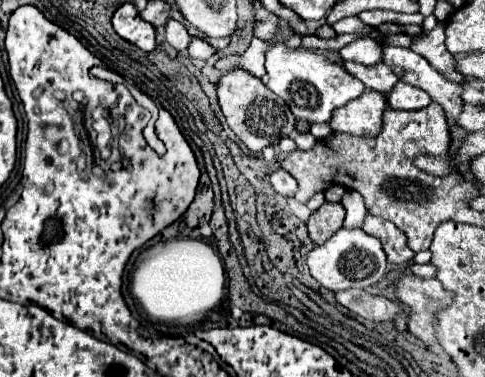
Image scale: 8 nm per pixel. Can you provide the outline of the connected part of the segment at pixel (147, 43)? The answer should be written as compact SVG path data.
M123 4L117 8L117 12L113 14L113 20L111 20L115 32L135 44L137 48L145 50L145 52L151 52L155 50L155 28L149 26L141 16L139 12L135 10L133 4Z

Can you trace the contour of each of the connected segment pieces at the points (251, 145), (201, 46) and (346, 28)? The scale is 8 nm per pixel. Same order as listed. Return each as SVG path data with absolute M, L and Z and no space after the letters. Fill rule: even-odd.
M245 70L223 74L217 82L217 98L227 126L253 154L259 154L269 144L277 144L279 138L289 136L295 130L295 116L289 112L287 104L277 94L269 92L269 88L259 78Z
M193 38L189 48L187 48L189 56L191 58L197 58L197 60L209 60L217 50L213 46L209 46L205 40L199 40L199 38Z
M353 16L353 18L343 18L343 20L335 22L333 30L337 34L357 34L357 32L365 32L367 26L357 16Z

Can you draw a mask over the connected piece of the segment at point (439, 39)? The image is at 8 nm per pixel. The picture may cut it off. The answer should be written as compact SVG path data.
M437 24L427 36L415 38L411 50L425 56L425 60L435 68L441 70L443 76L449 76L449 80L455 80L457 84L461 84L465 78L459 72L453 72L453 56L447 52L445 48L445 34L443 34L443 24Z

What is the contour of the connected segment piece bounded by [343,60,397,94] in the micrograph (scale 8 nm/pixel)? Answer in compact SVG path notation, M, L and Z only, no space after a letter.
M345 60L343 62L343 68L359 78L365 88L369 90L375 90L375 92L381 92L381 94L387 94L389 88L393 88L393 84L397 84L397 76L395 72L387 66L387 64L373 64L373 66L363 66L363 64L357 64L357 62L349 62Z

